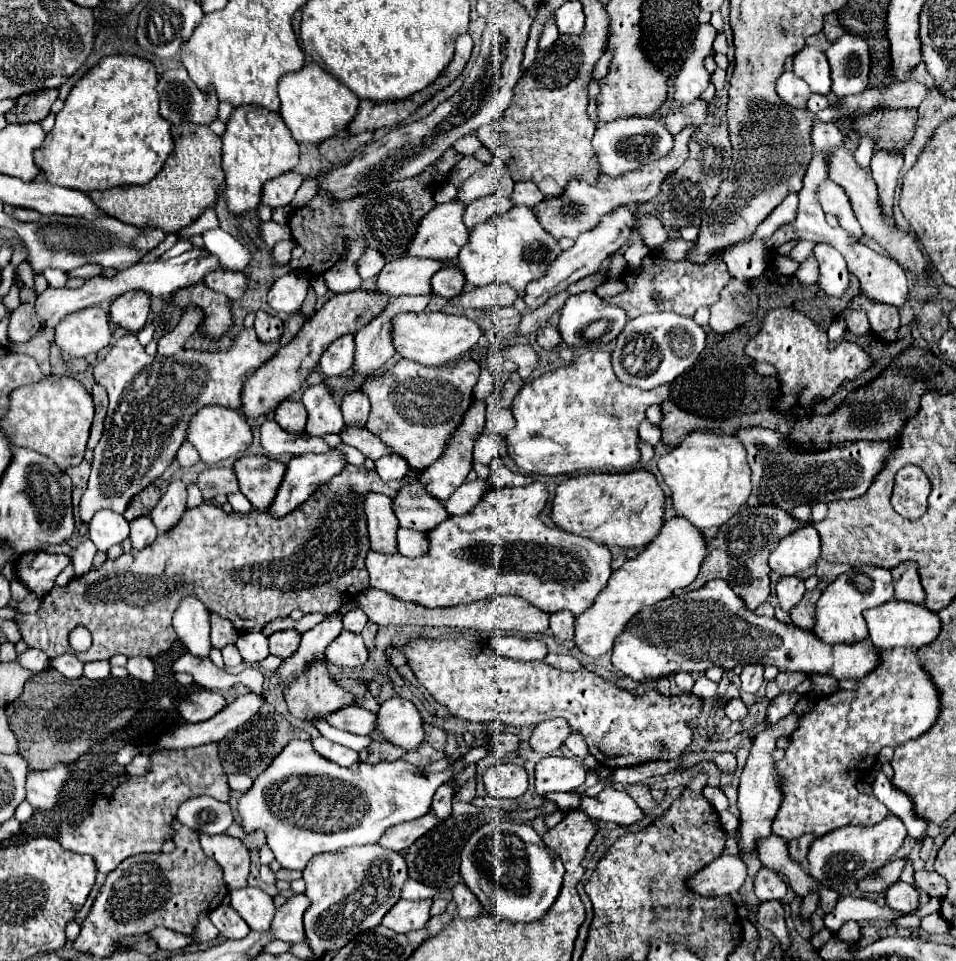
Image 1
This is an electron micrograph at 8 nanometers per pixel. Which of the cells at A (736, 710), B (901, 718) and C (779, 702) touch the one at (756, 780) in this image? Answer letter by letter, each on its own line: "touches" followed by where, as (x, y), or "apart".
A: apart
B: touches (781, 798)
C: touches (778, 720)

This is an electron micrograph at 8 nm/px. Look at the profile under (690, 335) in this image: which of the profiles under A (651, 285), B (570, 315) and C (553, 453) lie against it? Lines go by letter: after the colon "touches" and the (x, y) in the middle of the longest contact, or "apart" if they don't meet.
A: touches (662, 311)
B: touches (622, 330)
C: touches (630, 384)

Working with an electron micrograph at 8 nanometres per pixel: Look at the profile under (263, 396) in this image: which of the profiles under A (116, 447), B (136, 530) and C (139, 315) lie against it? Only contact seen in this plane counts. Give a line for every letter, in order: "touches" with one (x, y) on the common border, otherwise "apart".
A: touches (252, 374)
B: apart
C: apart

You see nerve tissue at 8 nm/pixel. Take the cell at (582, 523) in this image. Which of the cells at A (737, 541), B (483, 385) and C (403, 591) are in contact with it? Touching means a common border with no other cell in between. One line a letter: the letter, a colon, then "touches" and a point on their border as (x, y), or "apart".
A: apart
B: apart
C: touches (577, 534)

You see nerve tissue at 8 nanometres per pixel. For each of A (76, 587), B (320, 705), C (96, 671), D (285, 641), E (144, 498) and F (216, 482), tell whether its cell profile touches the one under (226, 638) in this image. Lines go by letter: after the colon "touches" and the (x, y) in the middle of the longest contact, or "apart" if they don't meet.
A: touches (226, 618)
B: apart
C: apart
D: apart
E: apart
F: apart

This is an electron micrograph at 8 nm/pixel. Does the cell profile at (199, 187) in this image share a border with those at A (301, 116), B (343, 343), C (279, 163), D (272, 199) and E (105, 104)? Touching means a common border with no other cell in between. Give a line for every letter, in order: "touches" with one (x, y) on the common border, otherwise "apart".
A: apart
B: apart
C: touches (221, 163)
D: apart
E: touches (148, 180)

